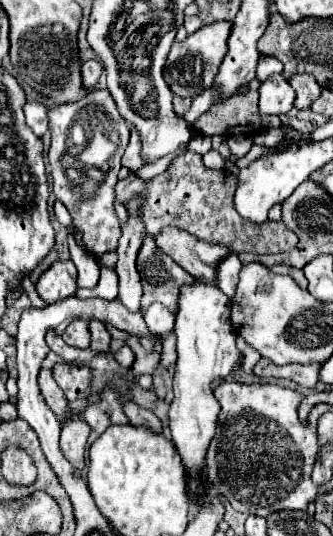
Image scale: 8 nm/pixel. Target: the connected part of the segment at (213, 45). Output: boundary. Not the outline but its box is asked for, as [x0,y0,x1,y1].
[164,23,230,97]

